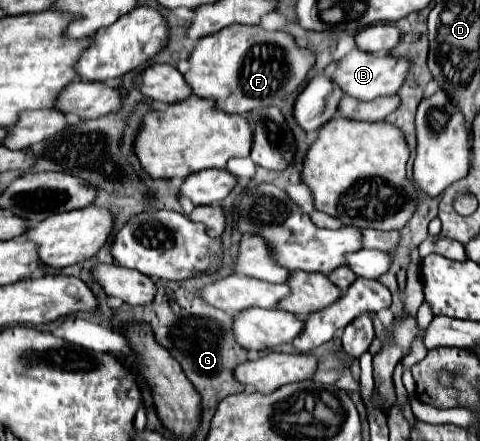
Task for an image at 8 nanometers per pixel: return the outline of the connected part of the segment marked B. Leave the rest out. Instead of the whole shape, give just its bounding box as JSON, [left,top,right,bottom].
[330,50,408,100]

